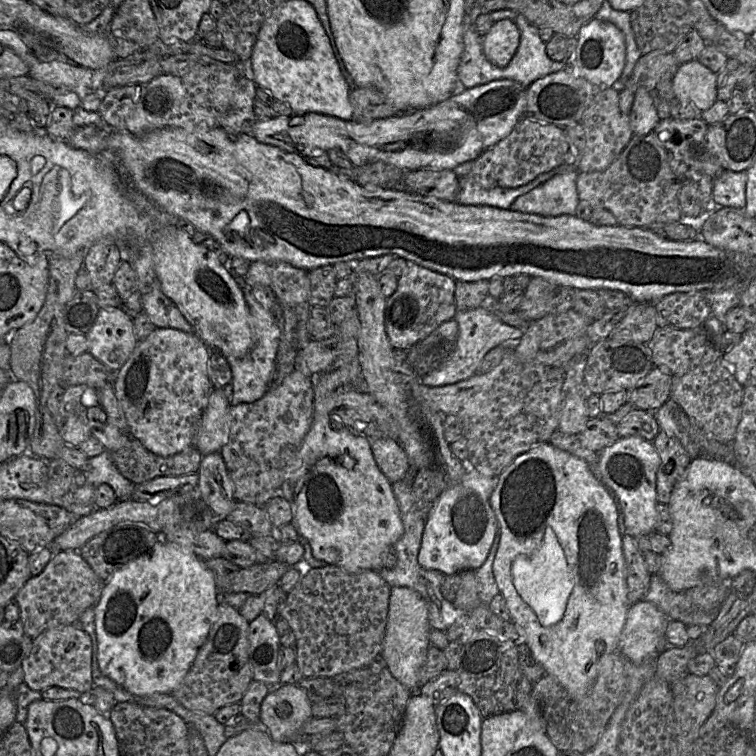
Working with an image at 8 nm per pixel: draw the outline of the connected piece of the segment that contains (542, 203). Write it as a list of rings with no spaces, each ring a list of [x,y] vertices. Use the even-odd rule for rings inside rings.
[[[575,168],[559,169],[556,175],[517,197],[510,209],[546,217],[575,215],[579,201],[576,187],[578,172]]]

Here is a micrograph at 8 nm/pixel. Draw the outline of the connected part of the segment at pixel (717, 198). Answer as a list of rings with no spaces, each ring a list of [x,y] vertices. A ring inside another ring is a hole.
[[[724,170],[713,183],[712,198],[720,206],[744,208],[746,204],[746,171]]]

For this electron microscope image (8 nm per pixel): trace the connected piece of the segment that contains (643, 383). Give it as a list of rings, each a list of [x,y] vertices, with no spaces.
[[[654,365],[636,386],[627,390],[628,402],[647,412],[656,411],[671,397],[673,379],[668,370]]]

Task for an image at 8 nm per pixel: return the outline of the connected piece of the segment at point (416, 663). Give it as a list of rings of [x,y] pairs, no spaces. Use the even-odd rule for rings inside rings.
[[[391,587],[381,653],[393,677],[411,692],[418,690],[419,673],[431,645],[429,641],[430,630],[428,608],[420,594],[406,587]]]

